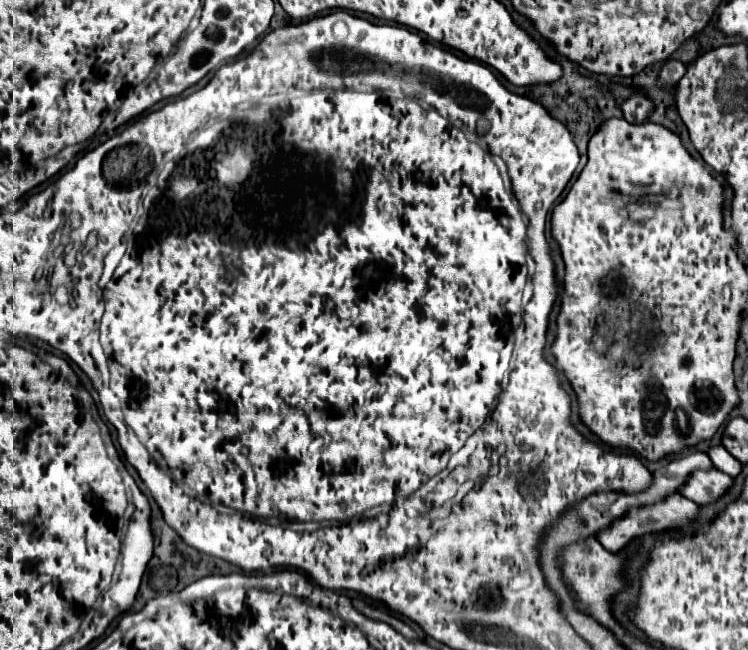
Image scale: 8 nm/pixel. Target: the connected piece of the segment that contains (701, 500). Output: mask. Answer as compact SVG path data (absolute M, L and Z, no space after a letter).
M710 468L692 472L680 486L680 492L696 504L708 504L722 496L728 486L732 486L732 478L716 468Z

